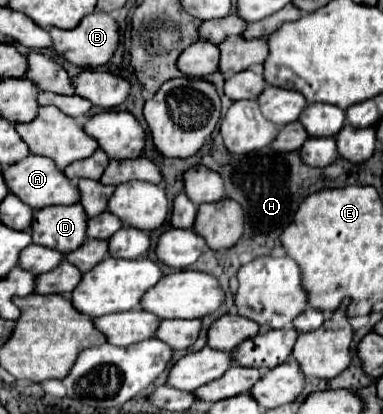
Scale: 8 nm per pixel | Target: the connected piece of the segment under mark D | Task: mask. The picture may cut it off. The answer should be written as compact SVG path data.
M80 203L38 209L30 227L32 241L60 253L72 253L86 241L86 219Z

